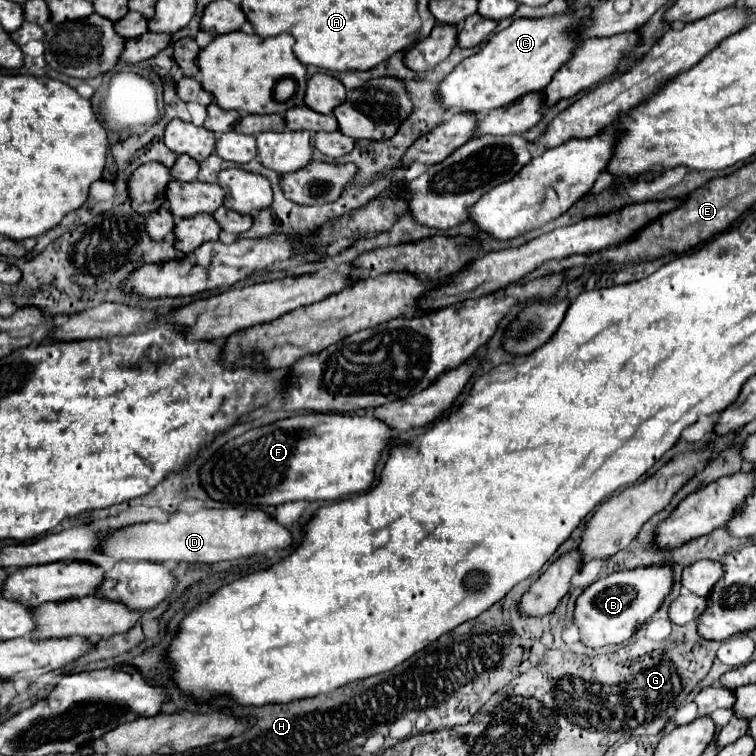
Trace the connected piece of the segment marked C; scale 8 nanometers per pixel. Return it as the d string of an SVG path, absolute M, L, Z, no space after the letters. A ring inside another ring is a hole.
M590 9L580 13L564 13L548 19L518 19L508 29L494 33L484 49L458 63L458 67L440 81L438 101L444 109L458 109L464 113L488 113L504 107L526 93L542 91L552 75L570 59L578 47L574 29L586 19ZM578 23L578 25L576 25Z

